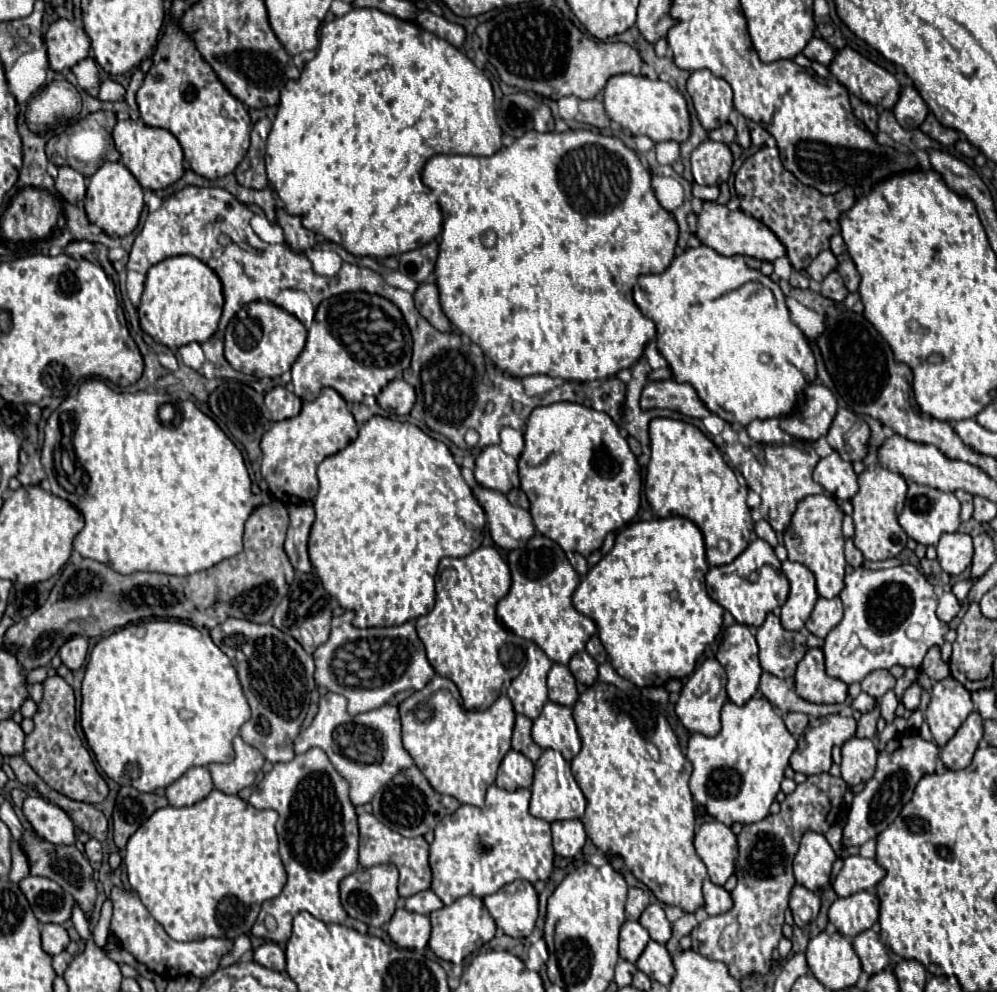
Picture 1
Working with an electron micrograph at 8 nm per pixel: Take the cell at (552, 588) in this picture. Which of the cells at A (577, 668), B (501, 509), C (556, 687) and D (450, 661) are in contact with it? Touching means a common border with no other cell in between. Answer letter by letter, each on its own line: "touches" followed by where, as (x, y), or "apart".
A: touches (574, 655)
B: touches (524, 543)
C: touches (560, 663)
D: touches (503, 597)

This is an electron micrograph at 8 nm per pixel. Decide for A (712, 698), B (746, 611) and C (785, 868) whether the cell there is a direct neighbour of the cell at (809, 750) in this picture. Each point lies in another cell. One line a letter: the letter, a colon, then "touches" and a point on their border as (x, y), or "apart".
A: apart
B: apart
C: touches (817, 773)

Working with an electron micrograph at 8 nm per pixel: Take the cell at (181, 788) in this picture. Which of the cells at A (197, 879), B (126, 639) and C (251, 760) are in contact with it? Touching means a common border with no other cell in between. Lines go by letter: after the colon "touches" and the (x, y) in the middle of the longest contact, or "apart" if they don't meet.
A: touches (190, 805)
B: touches (183, 775)
C: touches (211, 777)

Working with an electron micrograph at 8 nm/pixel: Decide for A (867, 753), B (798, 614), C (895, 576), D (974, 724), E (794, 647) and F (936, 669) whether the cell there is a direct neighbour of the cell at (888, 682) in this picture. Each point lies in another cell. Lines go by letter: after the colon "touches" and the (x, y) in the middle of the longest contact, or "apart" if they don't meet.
A: apart
B: apart
C: touches (874, 671)
D: apart
E: apart
F: apart

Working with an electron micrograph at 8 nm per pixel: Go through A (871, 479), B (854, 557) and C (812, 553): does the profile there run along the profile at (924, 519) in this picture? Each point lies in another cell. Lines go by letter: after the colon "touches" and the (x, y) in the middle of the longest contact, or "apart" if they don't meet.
A: touches (901, 511)
B: apart
C: apart

